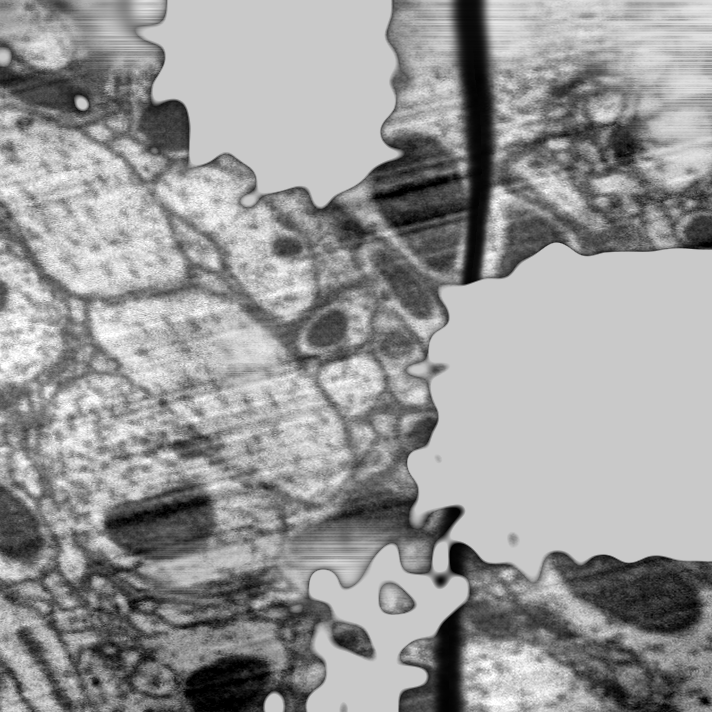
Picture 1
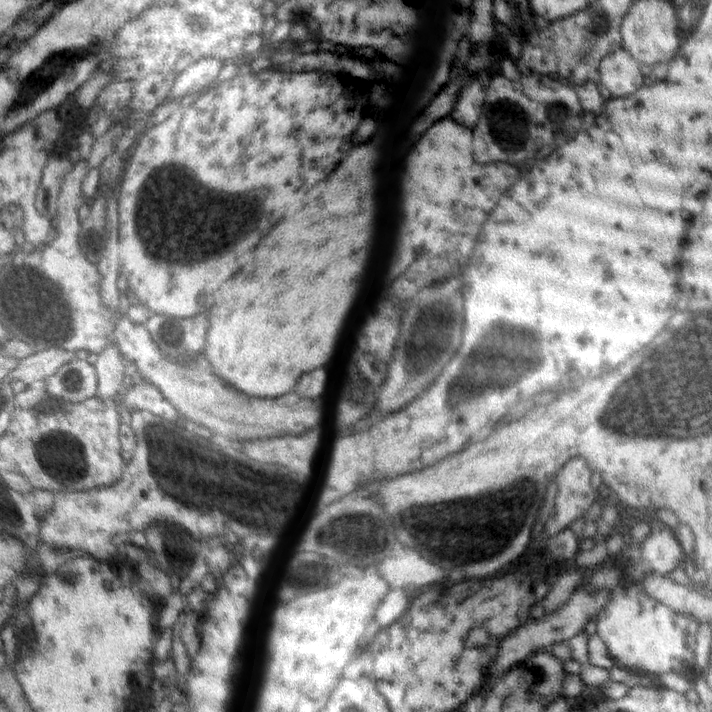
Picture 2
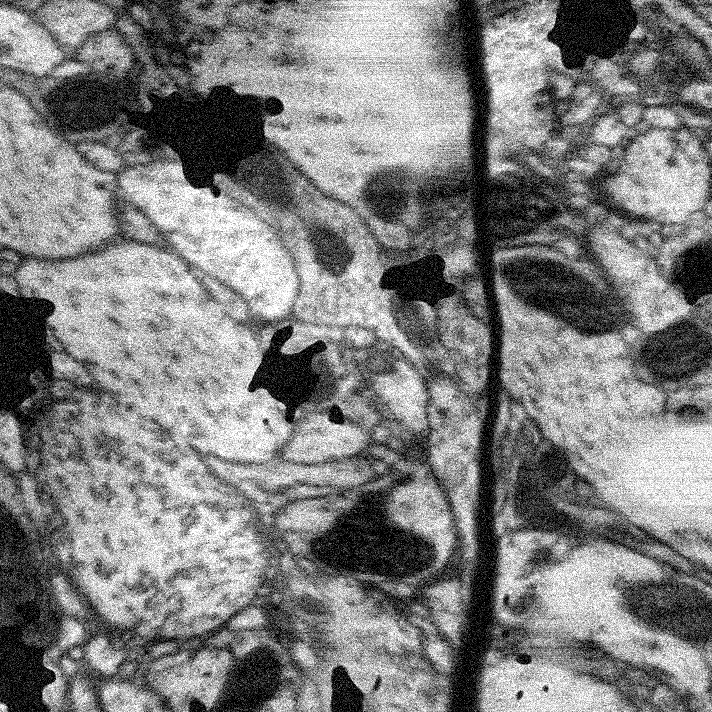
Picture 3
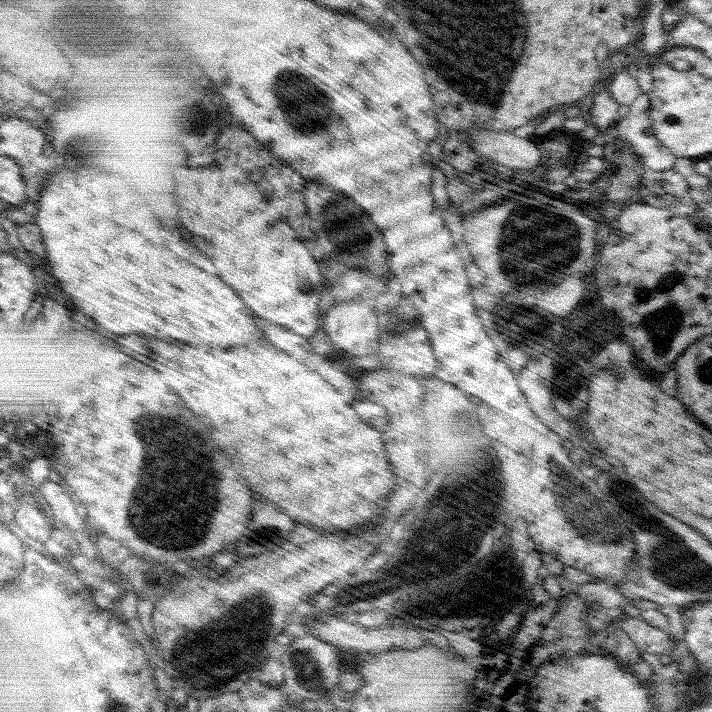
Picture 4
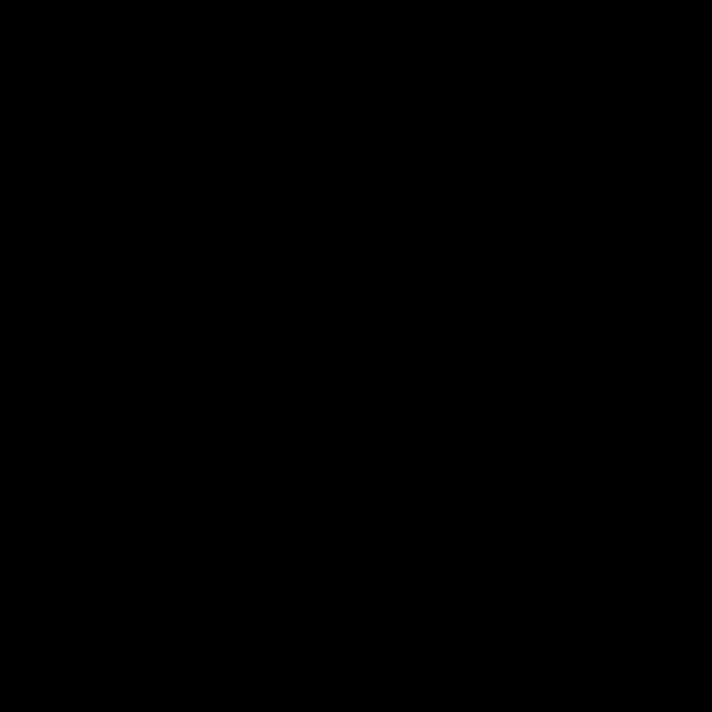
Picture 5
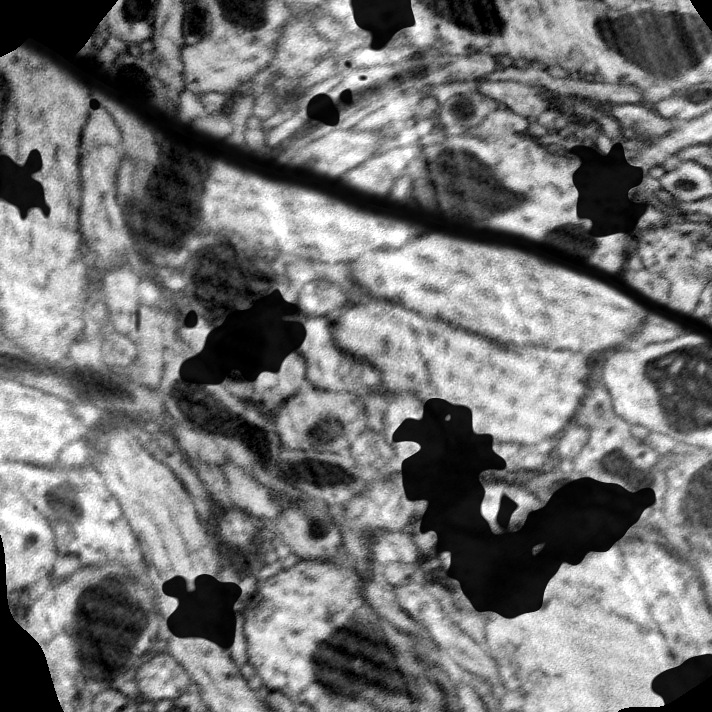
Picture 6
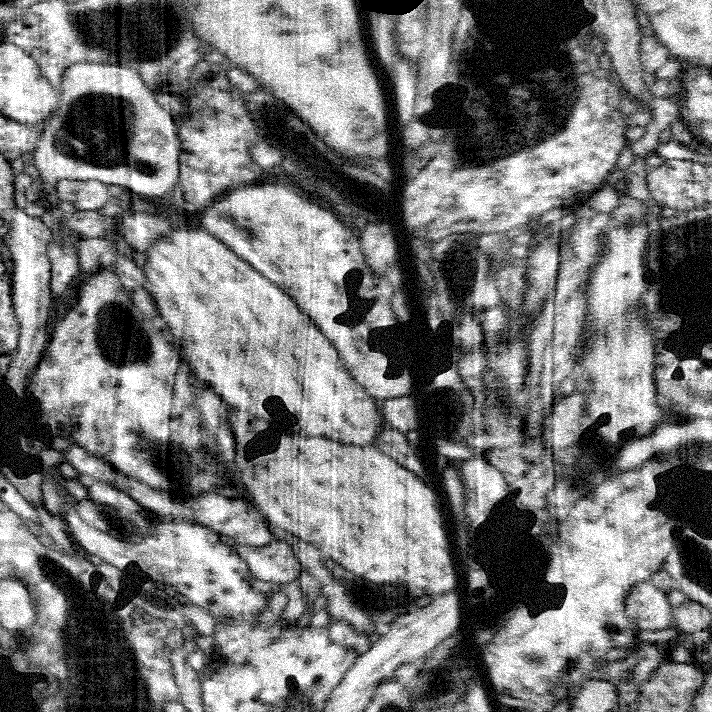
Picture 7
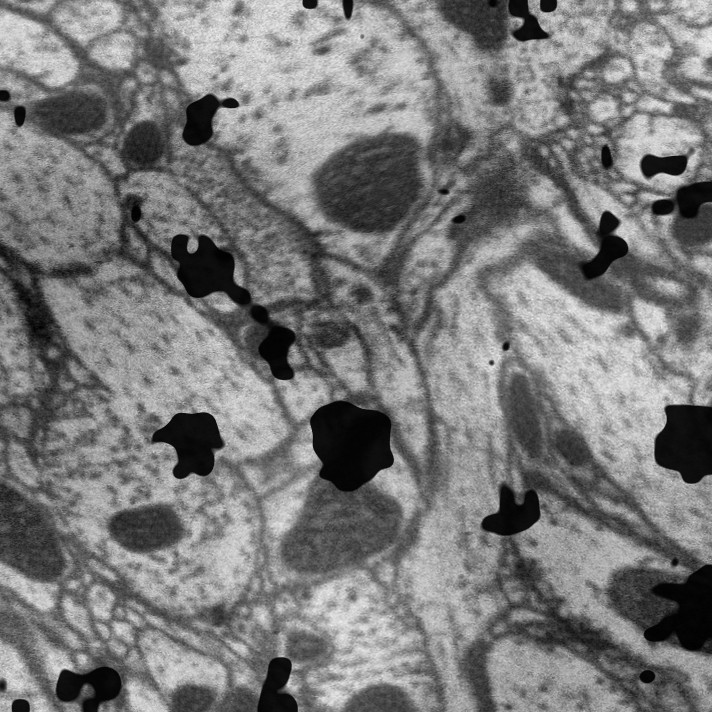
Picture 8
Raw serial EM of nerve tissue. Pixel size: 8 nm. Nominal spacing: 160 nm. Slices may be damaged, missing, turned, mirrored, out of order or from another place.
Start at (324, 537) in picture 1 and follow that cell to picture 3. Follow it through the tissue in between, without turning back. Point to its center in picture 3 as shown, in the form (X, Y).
(391, 533)

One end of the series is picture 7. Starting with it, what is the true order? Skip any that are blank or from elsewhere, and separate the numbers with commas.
7, 6, 4, 2, 1, 8, 3

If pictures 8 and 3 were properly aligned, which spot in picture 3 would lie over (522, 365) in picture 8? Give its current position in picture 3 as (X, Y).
(524, 384)

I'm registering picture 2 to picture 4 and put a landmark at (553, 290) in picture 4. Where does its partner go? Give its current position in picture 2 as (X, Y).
(421, 548)

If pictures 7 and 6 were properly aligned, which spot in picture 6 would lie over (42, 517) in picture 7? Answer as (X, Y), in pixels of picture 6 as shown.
(547, 89)

